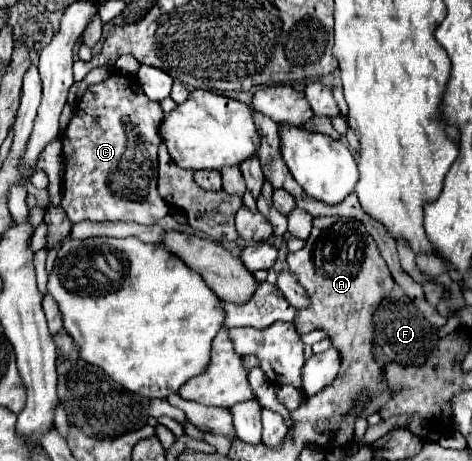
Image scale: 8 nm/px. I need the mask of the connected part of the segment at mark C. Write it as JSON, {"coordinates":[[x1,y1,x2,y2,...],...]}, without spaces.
{"coordinates":[[110,74,104,82,100,84,94,84,86,90,86,94,76,102,76,110,74,110,74,116,66,128,66,132,62,134,62,146,64,146,64,196,62,196,62,202,60,206,66,210,68,218,76,224,76,222,84,222,84,220,90,220,90,222,118,222,118,220,124,220,124,222,138,222,138,224,156,224,160,218,164,218,170,208,166,202,160,200,160,194,156,190,156,166,158,166,158,158,156,158,156,152,158,152,158,146,160,146,160,134,158,134,158,126,160,126,160,120,164,118,164,112,160,108,158,102,150,100,142,90,140,90,140,84,134,84,134,78,130,76,124,76,124,74]]}

